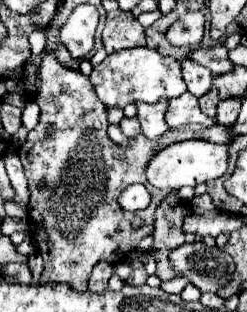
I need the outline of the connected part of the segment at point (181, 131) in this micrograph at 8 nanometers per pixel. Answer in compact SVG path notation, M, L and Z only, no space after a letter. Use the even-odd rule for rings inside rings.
M51 50L43 56L41 60L41 66L39 66L39 92L35 96L35 102L37 106L41 108L41 118L39 118L39 124L35 126L33 132L27 134L27 142L25 146L19 148L19 158L21 158L21 164L25 168L25 176L29 180L29 194L31 194L31 204L29 204L29 218L31 218L31 228L37 228L35 230L35 246L37 246L37 252L41 254L43 258L43 274L41 274L41 284L49 284L49 282L65 282L69 286L73 286L75 290L83 292L87 290L87 278L93 270L95 264L99 262L121 262L129 258L129 254L139 246L139 240L145 236L145 234L151 234L153 232L153 212L157 208L159 202L163 202L163 198L167 198L171 194L171 190L159 190L155 186L151 186L145 178L145 170L147 170L147 164L149 160L163 148L175 144L175 142L183 142L183 140L207 140L207 142L229 142L231 138L227 138L227 126L219 126L219 124L213 124L209 128L205 126L181 126L181 128L173 128L173 130L167 130L167 134L163 134L163 138L157 138L155 142L149 142L143 134L137 136L137 138L130 139L129 146L127 148L119 148L115 146L109 136L107 136L107 108L99 102L95 90L93 90L93 84L87 76L83 76L81 72L73 70L73 68L67 68L63 64L59 64L57 52ZM53 124L55 130L53 130L53 136L45 138L45 128ZM131 184L143 184L147 186L149 194L151 194L151 204L145 208L145 210L139 210L139 212L127 212L119 206L117 198L121 196L121 192L131 186ZM135 218L141 218L143 220L143 226L137 230L133 228L133 220ZM41 228L65 228L65 230L59 230L59 236L57 232L39 232Z

